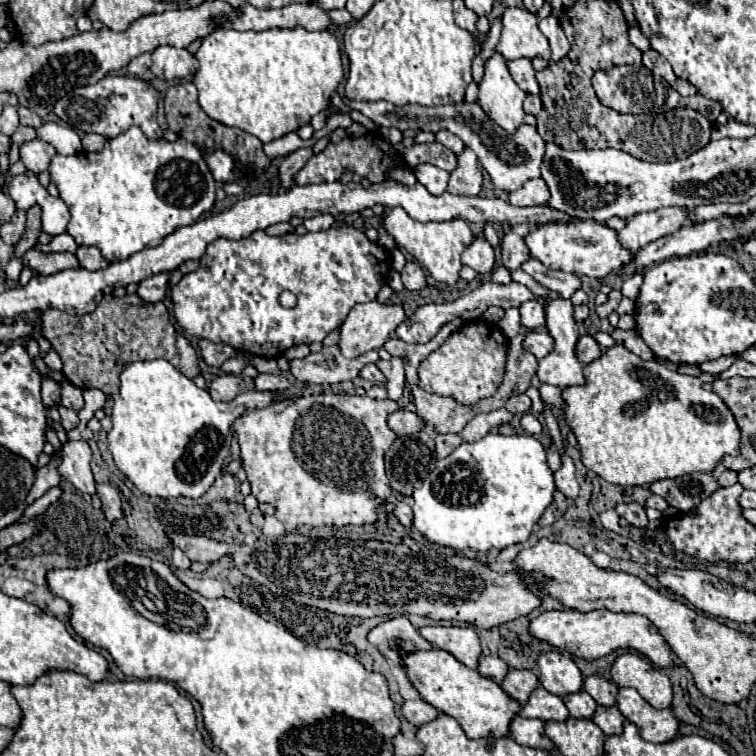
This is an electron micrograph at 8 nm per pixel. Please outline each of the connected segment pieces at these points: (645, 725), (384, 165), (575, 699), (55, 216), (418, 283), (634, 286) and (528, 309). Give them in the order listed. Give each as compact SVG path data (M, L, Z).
M618 688L618 710L638 726L638 734L648 742L668 742L678 734L678 720L672 710L654 710L636 690Z
M368 134L367 136L350 138L346 136L340 142L330 142L322 152L314 154L308 164L296 174L296 184L306 186L306 184L320 184L320 182L336 182L344 170L350 170L354 174L360 174L362 178L370 182L382 182L386 178L386 170L390 166L402 164L402 156L392 150L392 146L382 140L378 134Z
M586 690L566 694L566 696L562 696L562 702L566 704L570 716L574 716L574 718L592 718L592 714L596 710L594 700Z
M50 196L50 200L34 200L32 206L42 208L42 228L46 230L46 234L56 236L66 232L70 212L66 202L62 202L60 196Z
M406 262L404 270L402 270L402 282L408 290L422 290L426 286L426 278L424 278L424 272L420 268L418 262Z
M640 272L632 274L630 278L626 278L624 280L624 286L622 286L622 294L628 296L628 298L632 298L632 300L636 300L638 298L638 292L640 292L640 286L642 286L642 278L644 276Z
M530 300L530 302L524 302L520 306L520 322L522 322L522 326L526 326L530 330L542 328L546 322L544 316L546 316L544 306L538 300Z

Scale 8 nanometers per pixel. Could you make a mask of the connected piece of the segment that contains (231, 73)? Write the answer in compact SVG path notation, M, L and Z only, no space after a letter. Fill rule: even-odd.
M302 26L292 30L288 28L270 28L264 32L254 30L232 30L216 28L212 34L202 38L202 44L196 52L198 70L194 72L192 82L198 88L200 108L224 126L240 128L262 142L276 140L288 132L296 132L302 124L308 124L310 118L322 112L328 106L328 98L336 92L344 68L340 60L340 44L334 34L328 30L308 32Z

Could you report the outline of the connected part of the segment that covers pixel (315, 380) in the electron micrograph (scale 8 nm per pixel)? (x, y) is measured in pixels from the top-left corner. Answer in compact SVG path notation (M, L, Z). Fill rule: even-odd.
M338 346L322 348L318 354L308 354L306 358L290 360L290 372L296 380L306 384L338 384L344 380L354 380L362 366L378 362L380 356L376 350L366 352L358 358L342 358Z

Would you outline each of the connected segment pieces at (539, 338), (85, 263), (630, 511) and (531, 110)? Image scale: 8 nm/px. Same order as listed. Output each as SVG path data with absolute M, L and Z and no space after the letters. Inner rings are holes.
M528 332L522 346L526 346L526 350L540 360L552 350L552 338L546 332Z
M80 246L76 250L76 258L78 258L80 266L86 270L100 270L110 264L110 262L106 262L106 258L102 258L102 252L94 246Z
M618 504L616 512L620 514L620 518L624 518L628 524L632 524L636 528L646 528L648 526L646 510L640 504Z
M528 94L526 100L524 100L524 112L536 116L540 110L542 110L542 100L540 100L540 96L538 96L538 94Z

